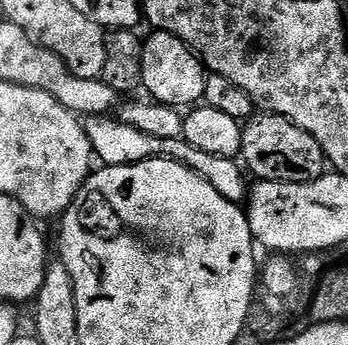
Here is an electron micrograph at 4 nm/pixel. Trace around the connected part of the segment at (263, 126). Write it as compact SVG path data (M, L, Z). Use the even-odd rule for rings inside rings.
M264 113L258 117L249 120L243 126L240 144L240 157L253 178L282 183L310 183L324 176L326 172L324 152L309 133L273 113Z

